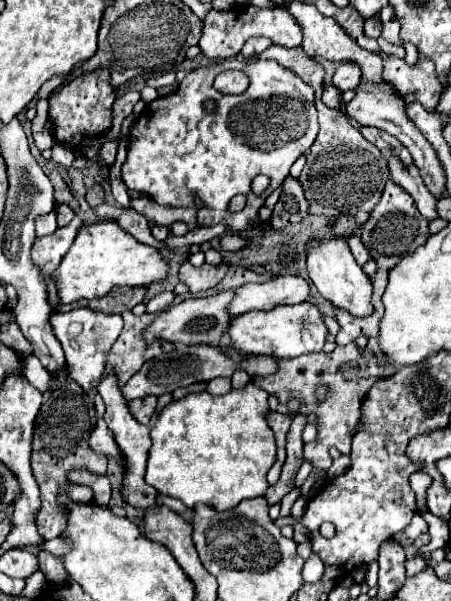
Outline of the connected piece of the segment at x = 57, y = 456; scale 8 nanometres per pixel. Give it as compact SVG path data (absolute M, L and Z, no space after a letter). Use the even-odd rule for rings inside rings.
M64 380L62 384L58 384L50 392L50 396L46 396L38 412L34 440L32 440L32 472L40 486L42 508L36 514L36 526L44 540L52 540L60 536L62 530L66 528L66 508L58 508L58 502L56 502L56 498L62 492L66 492L66 496L70 496L70 500L74 502L84 502L84 504L92 502L90 488L82 484L72 484L68 480L68 472L86 468L88 472L94 472L98 476L106 474L108 458L104 454L90 450L90 444L88 444L94 424L96 424L94 402L82 388L78 388L78 384L74 384L74 380Z

